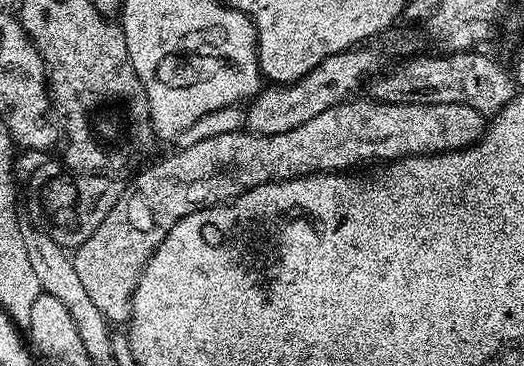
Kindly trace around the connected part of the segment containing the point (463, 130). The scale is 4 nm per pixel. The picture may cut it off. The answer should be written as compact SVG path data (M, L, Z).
M373 99L358 100L341 101L339 105L328 107L328 111L320 111L320 115L308 119L308 123L292 127L292 131L284 131L280 135L260 135L249 131L212 135L212 139L204 139L200 143L173 151L163 161L136 174L134 182L127 184L119 193L112 211L104 215L100 227L96 227L96 231L92 231L92 235L88 235L88 239L84 239L84 243L73 250L76 276L84 286L84 291L88 291L92 303L100 307L108 322L125 322L130 316L134 288L138 286L138 277L146 261L158 250L176 222L192 211L231 201L244 191L269 181L287 181L293 177L306 177L309 173L346 171L351 168L349 165L357 161L370 161L373 157L389 163L404 157L466 149L485 135L488 124L487 114L476 111L476 107L468 107L468 103L387 105Z

